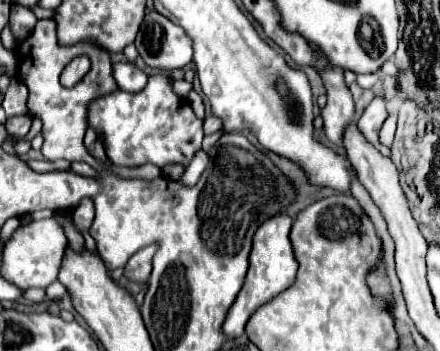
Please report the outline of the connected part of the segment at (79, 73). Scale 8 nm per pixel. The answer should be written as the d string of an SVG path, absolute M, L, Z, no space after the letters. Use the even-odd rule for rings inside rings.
M78 56L74 58L62 72L62 84L68 84L68 86L74 86L76 82L80 82L90 70L90 60L86 56Z

